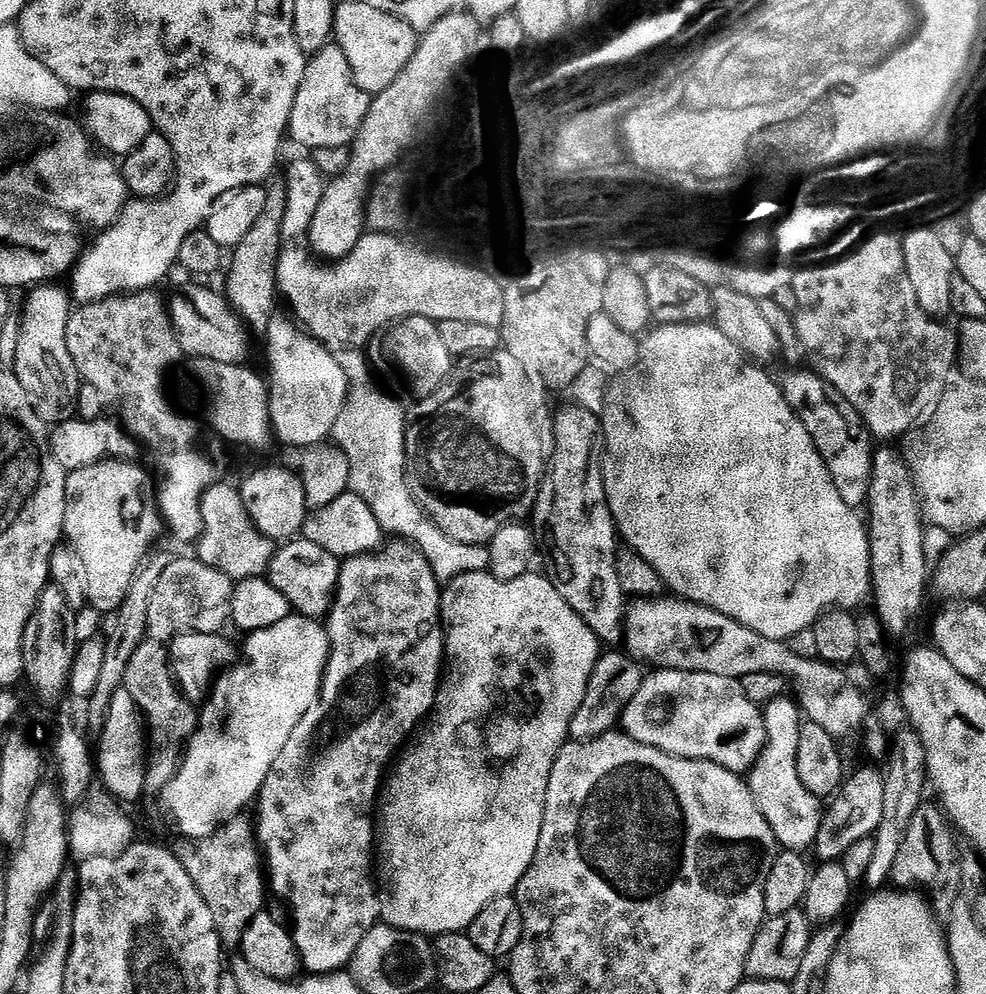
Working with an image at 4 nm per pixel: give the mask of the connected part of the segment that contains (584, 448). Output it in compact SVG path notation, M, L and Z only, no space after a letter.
M579 406L569 407L557 411L552 421L550 467L540 486L534 517L548 527L552 544L568 567L564 581L558 584L560 593L595 630L601 645L616 646L624 638L626 593L616 569L618 533L604 485L604 430L599 415Z

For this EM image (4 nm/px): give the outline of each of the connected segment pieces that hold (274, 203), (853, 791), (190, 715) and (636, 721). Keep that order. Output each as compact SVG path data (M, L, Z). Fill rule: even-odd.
M283 185L276 186L274 188L269 187L267 189L266 206L263 208L262 214L258 218L258 222L250 230L250 234L243 239L242 243L238 244L233 251L234 260L230 262L230 268L232 264L232 270L228 276L228 284L226 290L224 289L226 298L233 308L237 311L237 315L240 316L249 329L253 332L260 332L260 334L267 333L269 323L273 316L276 314L274 304L278 301L278 289L276 286L276 272L277 262L280 260L280 253L284 248L283 239L283 222L287 210L287 190Z
M864 768L861 772L854 773L853 776L851 773L845 779L843 787L836 792L834 799L827 805L824 820L820 824L818 838L814 845L817 861L839 861L854 842L859 842L876 833L879 822L882 821L885 801L884 781L885 777L880 772L876 773L872 768Z
M145 639L130 660L123 687L134 698L150 729L150 740L156 743L156 753L147 761L148 784L163 789L176 777L182 753L198 731L198 708L180 691L170 667L170 652L156 640Z
M669 668L649 671L643 677L638 694L624 708L622 728L630 738L646 746L654 746L678 758L714 762L737 774L751 773L768 741L761 705L746 696L746 690L742 690L739 680L726 678L722 674L683 672Z

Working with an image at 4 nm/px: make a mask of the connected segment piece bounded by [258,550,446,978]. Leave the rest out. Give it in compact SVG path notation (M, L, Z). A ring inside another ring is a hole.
M381 551L379 554L353 556L343 561L338 603L333 605L332 611L326 617L328 641L332 644L332 652L328 655L328 668L324 672L320 698L306 714L306 718L298 722L294 734L290 734L290 742L282 746L282 754L278 754L278 762L274 762L274 770L266 778L264 789L260 791L258 797L258 809L260 808L258 844L266 857L266 868L270 873L270 888L271 891L273 888L282 899L288 900L289 906L292 907L292 916L296 919L294 939L296 949L300 952L303 971L316 978L331 976L334 972L347 969L352 963L358 946L362 946L362 938L366 938L366 934L370 934L370 930L381 923L382 905L378 891L378 876L374 871L374 853L378 848L376 815L378 801L382 795L382 785L385 783L386 773L394 757L405 747L409 737L421 727L425 717L435 709L442 669L446 664L446 628L442 623L442 600L440 604L441 577L437 576L433 563L425 559L419 551L408 551L412 552Z

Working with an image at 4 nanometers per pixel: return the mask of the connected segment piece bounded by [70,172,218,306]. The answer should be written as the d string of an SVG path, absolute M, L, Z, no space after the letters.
M185 172L179 177L178 183L167 194L158 200L129 199L124 207L124 213L111 228L105 229L99 236L100 241L92 249L85 251L76 267L70 273L70 292L81 305L99 304L101 300L110 300L129 292L147 292L155 289L176 268L182 244L190 234L201 231L207 225L208 219L217 207L218 189L210 186L203 178L198 178L196 172Z

